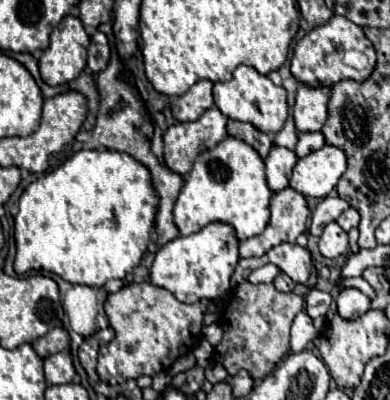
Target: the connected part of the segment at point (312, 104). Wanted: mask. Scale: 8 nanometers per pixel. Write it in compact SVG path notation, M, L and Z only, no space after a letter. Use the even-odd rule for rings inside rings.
M300 84L296 106L294 106L294 122L300 132L316 132L324 126L328 118L328 86L308 86Z

